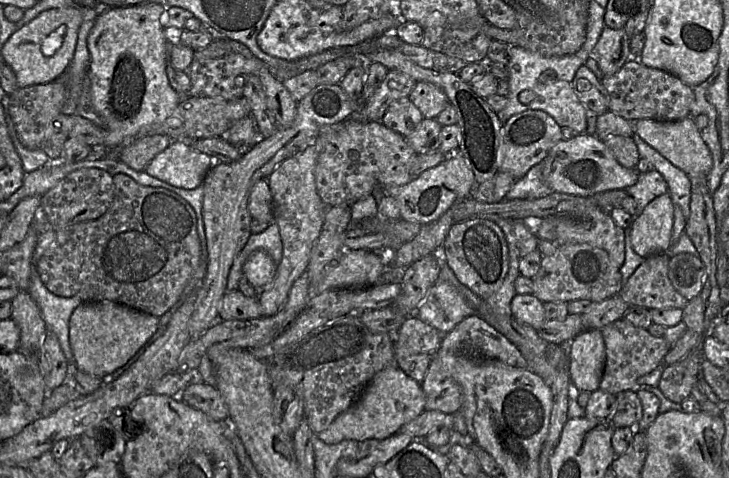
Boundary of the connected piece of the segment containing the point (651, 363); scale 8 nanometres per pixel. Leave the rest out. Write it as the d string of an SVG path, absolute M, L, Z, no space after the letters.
M619 319L601 329L605 343L606 362L599 389L618 395L625 390L632 390L636 381L663 365L663 360L672 346L664 337L654 337L648 330L636 327L625 319Z

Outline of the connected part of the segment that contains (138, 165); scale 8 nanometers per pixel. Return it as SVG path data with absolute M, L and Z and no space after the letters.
M165 135L146 136L122 149L119 159L136 171L144 171L154 157L172 142Z

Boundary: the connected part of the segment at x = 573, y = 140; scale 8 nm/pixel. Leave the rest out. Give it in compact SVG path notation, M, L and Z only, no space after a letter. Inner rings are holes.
M587 133L561 139L541 163L543 180L553 191L581 197L626 189L633 186L639 176L637 169L621 166L602 140Z

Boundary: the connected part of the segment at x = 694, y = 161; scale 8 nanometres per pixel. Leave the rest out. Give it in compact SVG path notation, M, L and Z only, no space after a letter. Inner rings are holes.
M690 115L677 121L639 119L634 123L635 132L673 165L688 176L707 177L712 168L712 155Z

